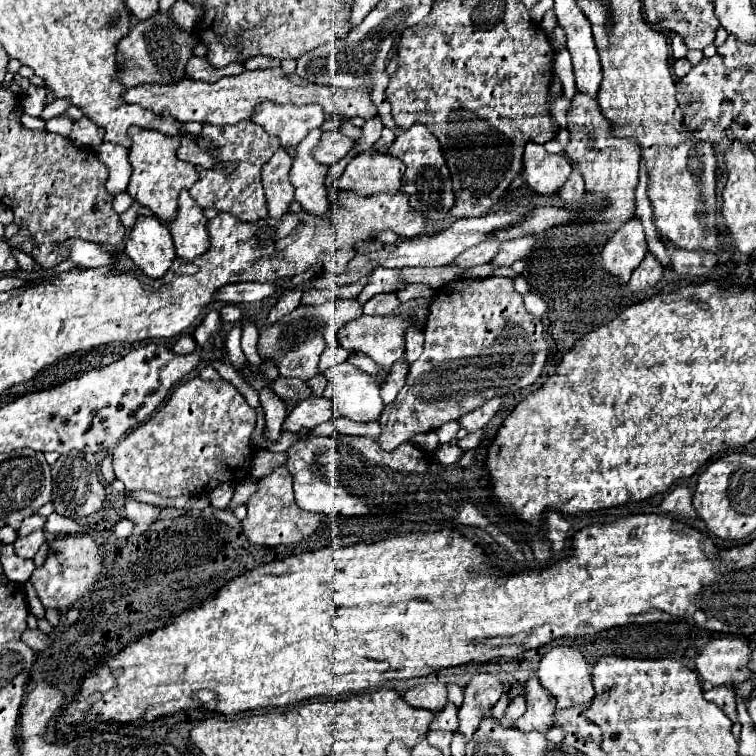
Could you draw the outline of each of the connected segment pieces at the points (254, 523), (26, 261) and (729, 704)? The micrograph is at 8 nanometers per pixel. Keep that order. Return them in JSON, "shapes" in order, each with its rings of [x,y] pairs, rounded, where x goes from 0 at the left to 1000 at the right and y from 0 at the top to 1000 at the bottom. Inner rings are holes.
{"shapes":[[[[366,616],[358,627],[348,630],[340,638],[340,648],[327,664],[327,685],[319,690],[324,709],[335,720],[348,722],[369,722],[369,720],[388,720],[406,709],[411,709],[422,698],[425,680],[398,675],[388,661],[388,632],[380,616]]],[[[17,331],[17,339],[22,341],[22,347],[25,347],[25,354],[28,354],[28,357],[41,360],[41,357],[46,354],[46,344],[44,344],[38,336],[33,336],[33,333],[28,333],[28,331]]],[[[946,907],[933,915],[933,926],[946,929],[964,950],[967,955],[975,955],[975,937],[972,937],[972,915],[967,907]]]]}

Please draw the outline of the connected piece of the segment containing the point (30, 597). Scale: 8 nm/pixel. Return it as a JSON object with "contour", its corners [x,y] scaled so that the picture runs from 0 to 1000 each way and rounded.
{"contour":[[[36,769],[32,772],[33,787],[36,791],[38,808],[41,812],[48,815],[49,817],[57,817],[60,815],[60,806],[54,799],[54,795],[44,776],[44,774]]]}

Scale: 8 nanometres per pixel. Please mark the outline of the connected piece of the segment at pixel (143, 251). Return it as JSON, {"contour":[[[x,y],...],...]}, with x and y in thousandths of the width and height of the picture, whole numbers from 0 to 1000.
{"contour":[[[184,288],[165,315],[165,336],[197,368],[216,368],[234,341],[224,302],[208,288]]]}

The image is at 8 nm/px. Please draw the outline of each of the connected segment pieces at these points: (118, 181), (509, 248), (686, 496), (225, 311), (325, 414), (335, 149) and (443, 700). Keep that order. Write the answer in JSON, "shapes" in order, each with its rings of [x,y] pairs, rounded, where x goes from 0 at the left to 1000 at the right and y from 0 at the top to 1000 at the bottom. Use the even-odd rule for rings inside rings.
{"shapes":[[[[136,188],[128,196],[128,206],[144,222],[144,238],[139,243],[142,254],[149,257],[149,259],[165,254],[168,243],[171,243],[171,233],[173,233],[173,217],[168,212],[168,201],[160,198],[160,196],[155,196],[152,190]],[[142,198],[144,198],[144,204],[142,204]]],[[[692,312],[692,315],[684,315],[684,317],[673,317],[673,320],[665,320],[660,333],[649,341],[649,349],[652,352],[676,352],[681,344],[689,344],[694,341],[697,336],[702,336],[705,331],[705,323],[713,312]]],[[[893,643],[874,664],[874,675],[877,677],[885,677],[885,680],[896,680],[906,688],[917,688],[922,685],[919,680],[919,672],[914,667],[914,651],[906,646],[906,643]]],[[[292,405],[290,415],[292,415],[295,426],[313,426],[313,423],[319,423],[316,405]]],[[[411,524],[401,532],[396,532],[385,548],[374,558],[374,571],[398,571],[398,569],[414,569],[417,563],[435,558],[440,553],[440,537],[438,532],[425,524]]],[[[427,175],[422,193],[414,200],[415,209],[421,216],[439,220],[446,216],[462,198],[467,196],[467,185],[454,180],[451,175]]],[[[565,902],[557,907],[544,910],[533,921],[549,937],[565,937],[581,942],[591,931],[591,907],[586,902]]]]}

